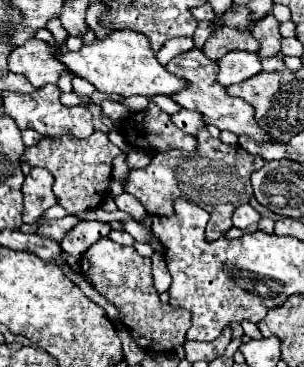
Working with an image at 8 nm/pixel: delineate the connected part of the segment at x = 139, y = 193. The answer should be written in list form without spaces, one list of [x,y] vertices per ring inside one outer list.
[[[200,128],[196,132],[196,140],[198,146],[194,152],[180,152],[180,150],[156,152],[146,168],[130,170],[124,182],[124,190],[136,196],[144,204],[148,214],[156,216],[170,216],[172,200],[186,198],[188,202],[200,206],[210,214],[210,220],[206,224],[206,238],[214,240],[232,228],[232,208],[236,208],[236,204],[250,202],[254,198],[250,186],[250,174],[256,172],[258,162],[264,160],[248,154],[238,144],[236,146],[222,144],[220,138],[210,136],[206,128]]]

